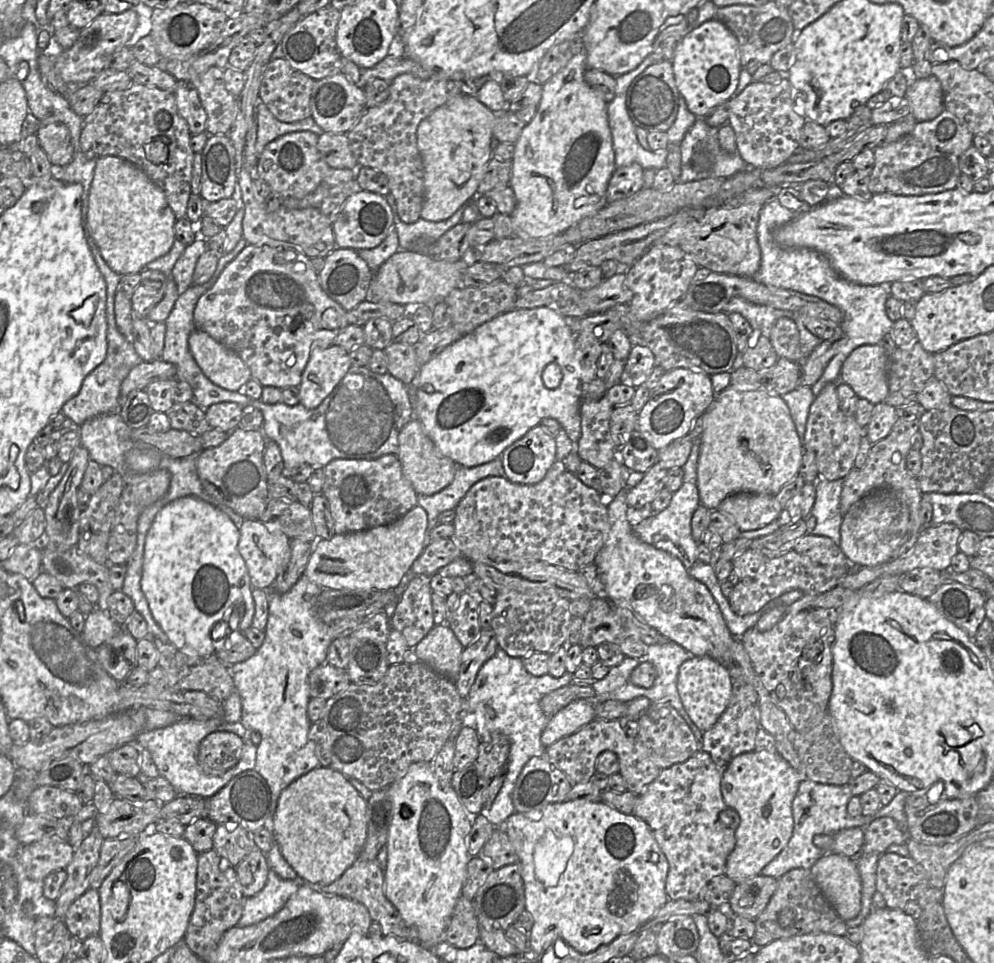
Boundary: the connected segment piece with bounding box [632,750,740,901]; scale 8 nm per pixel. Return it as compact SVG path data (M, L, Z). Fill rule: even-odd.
M699 750L686 761L662 769L658 777L637 798L632 814L649 826L669 864L665 883L669 900L698 900L701 890L712 878L725 875L727 858L735 847L735 830L739 826L740 817L723 800L722 770L715 765L707 752ZM721 812L726 812L733 819L731 825L726 826L720 822Z

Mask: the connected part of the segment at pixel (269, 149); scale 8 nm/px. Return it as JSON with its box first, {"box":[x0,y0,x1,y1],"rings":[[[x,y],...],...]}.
{"box":[255,131,331,198],"rings":[[[310,131],[291,132],[269,142],[258,156],[255,175],[263,179],[272,194],[281,197],[303,198],[314,192],[331,168],[318,148],[319,136]]]}

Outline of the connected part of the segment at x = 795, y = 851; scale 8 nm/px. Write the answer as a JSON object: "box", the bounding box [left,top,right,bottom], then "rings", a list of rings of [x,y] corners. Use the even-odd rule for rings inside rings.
{"box":[761,780,909,880],"rings":[[[802,780],[792,802],[792,815],[794,820],[792,836],[785,848],[762,869],[761,875],[773,877],[778,880],[792,869],[810,870],[821,857],[827,854],[827,851],[816,847],[813,843],[813,838],[816,835],[833,835],[838,831],[853,827],[865,828],[873,820],[880,817],[894,819],[899,828],[904,833],[908,833],[904,805],[905,799],[909,794],[904,791],[898,791],[892,801],[881,807],[875,814],[850,817],[847,813],[847,804],[852,797],[849,785],[837,786],[816,783],[811,780]]]}

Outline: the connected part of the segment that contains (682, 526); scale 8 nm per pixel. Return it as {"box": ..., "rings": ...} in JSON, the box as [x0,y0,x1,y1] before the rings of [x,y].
{"box":[632,436,701,570],"rings":[[[701,436],[693,439],[690,455],[682,467],[684,471],[683,483],[672,494],[669,505],[663,511],[632,525],[634,533],[643,542],[676,556],[687,570],[697,562],[697,547],[699,545],[692,537],[691,522],[693,513],[700,504],[697,488],[697,462],[700,444]]]}

